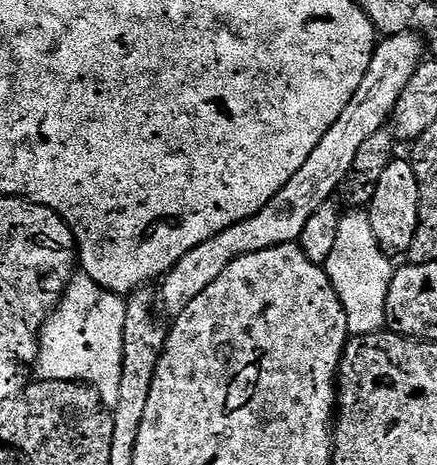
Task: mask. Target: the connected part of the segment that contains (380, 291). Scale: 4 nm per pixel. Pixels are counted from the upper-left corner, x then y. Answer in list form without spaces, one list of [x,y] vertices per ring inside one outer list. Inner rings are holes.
[[[362,209],[354,211],[343,220],[338,233],[337,247],[328,260],[328,274],[336,293],[350,319],[350,330],[355,336],[370,337],[381,332],[388,319],[391,306],[390,286],[394,281],[396,267],[386,257],[387,252],[370,232],[370,219]]]

